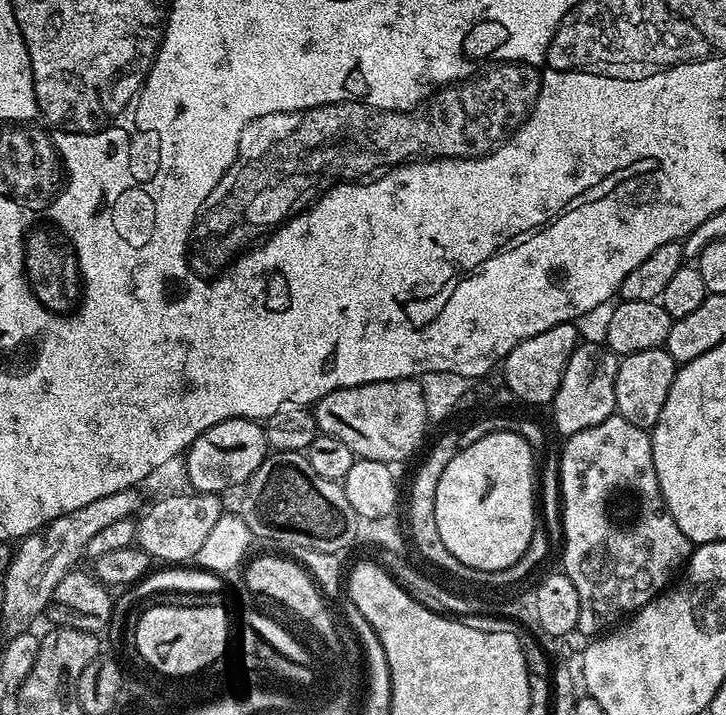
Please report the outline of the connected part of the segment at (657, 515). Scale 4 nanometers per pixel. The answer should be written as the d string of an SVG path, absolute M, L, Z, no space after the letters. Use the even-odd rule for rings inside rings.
M613 414L607 416L602 422L598 422L598 426L590 426L578 434L567 437L563 443L564 453L560 456L560 496L564 499L564 564L562 564L562 570L568 575L570 582L574 582L574 590L578 590L576 632L579 635L588 636L587 638L595 638L621 619L620 612L628 612L624 614L639 612L669 587L668 579L672 575L675 577L681 571L682 565L690 555L690 542L686 538L686 534L682 534L682 530L678 530L678 522L674 522L674 518L662 498L662 490L658 486L658 474L654 470L652 438L645 429L634 426L634 422L626 422L626 418Z

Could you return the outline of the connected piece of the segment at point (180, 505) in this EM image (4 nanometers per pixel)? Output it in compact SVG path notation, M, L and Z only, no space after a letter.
M187 491L181 496L164 496L153 504L151 501L135 521L135 547L145 551L153 561L165 560L163 563L168 566L180 566L185 562L195 561L198 549L206 543L210 529L226 511L226 505L220 501L223 499L217 493Z

